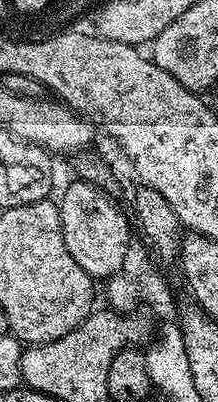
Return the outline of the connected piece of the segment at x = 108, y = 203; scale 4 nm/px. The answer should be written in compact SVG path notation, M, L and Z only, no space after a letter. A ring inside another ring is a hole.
M74 180L60 197L58 211L64 245L68 247L72 260L76 260L76 264L80 264L80 268L84 268L84 272L88 272L95 280L109 280L117 275L132 245L131 219L114 201L111 195L105 194L100 188L81 180Z

